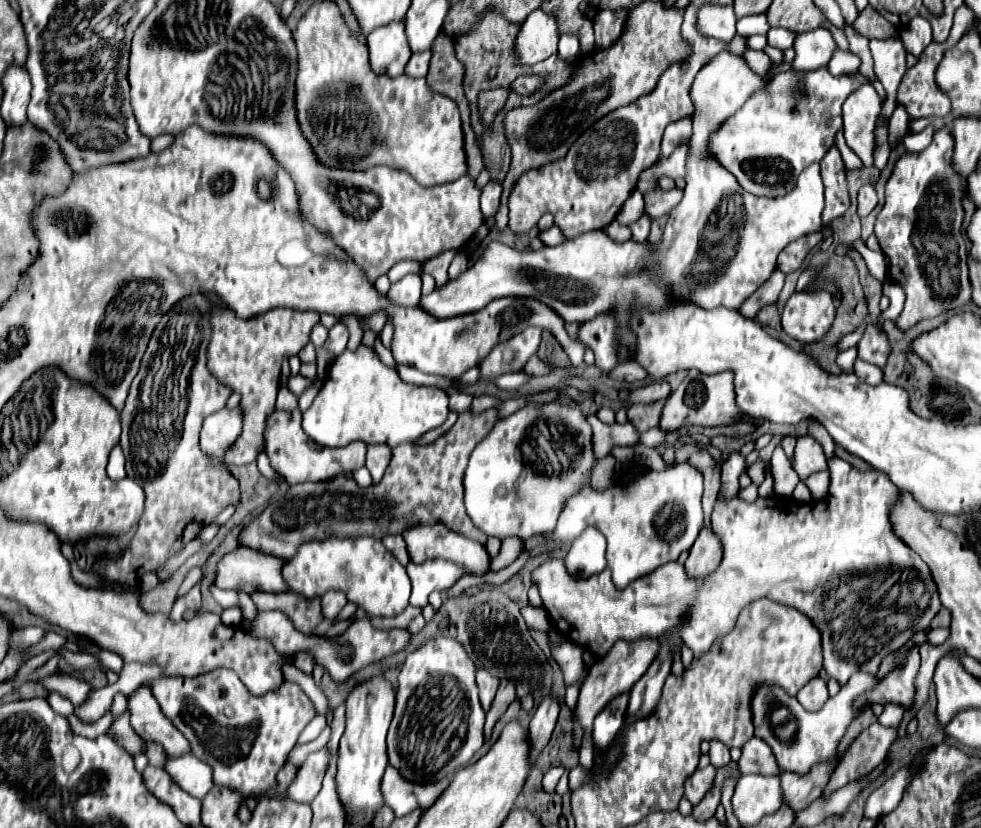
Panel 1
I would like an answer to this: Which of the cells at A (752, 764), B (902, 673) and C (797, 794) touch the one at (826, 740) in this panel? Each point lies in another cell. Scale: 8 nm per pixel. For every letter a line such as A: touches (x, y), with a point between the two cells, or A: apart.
A: touches (770, 749)
B: touches (860, 694)
C: touches (808, 772)

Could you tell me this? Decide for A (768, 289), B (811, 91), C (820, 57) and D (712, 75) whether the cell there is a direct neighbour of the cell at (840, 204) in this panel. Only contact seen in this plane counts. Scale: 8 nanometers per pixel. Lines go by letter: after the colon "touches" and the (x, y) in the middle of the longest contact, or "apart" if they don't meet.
A: apart
B: touches (826, 153)
C: apart
D: touches (823, 194)

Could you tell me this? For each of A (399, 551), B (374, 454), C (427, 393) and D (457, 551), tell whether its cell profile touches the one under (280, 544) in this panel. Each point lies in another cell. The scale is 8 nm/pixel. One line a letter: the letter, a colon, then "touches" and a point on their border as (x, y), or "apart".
A: touches (391, 534)
B: touches (385, 469)
C: touches (404, 442)
D: touches (446, 527)

